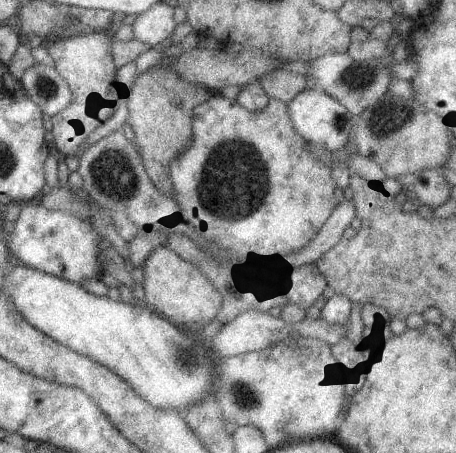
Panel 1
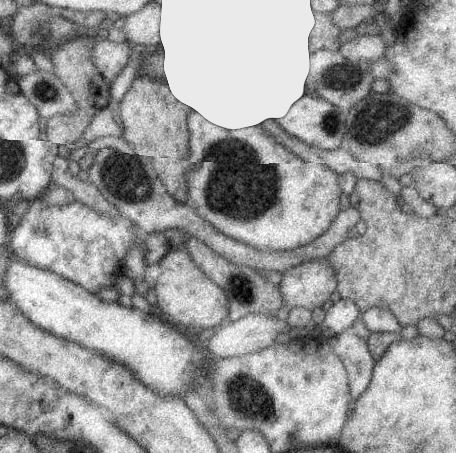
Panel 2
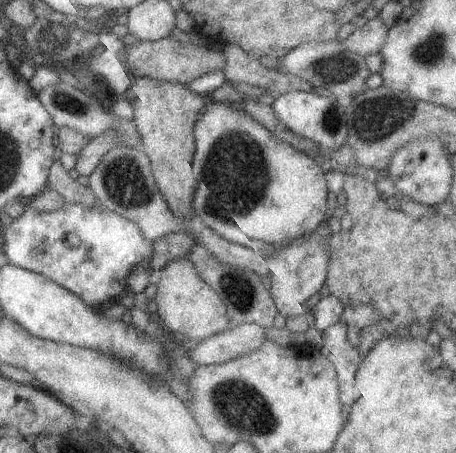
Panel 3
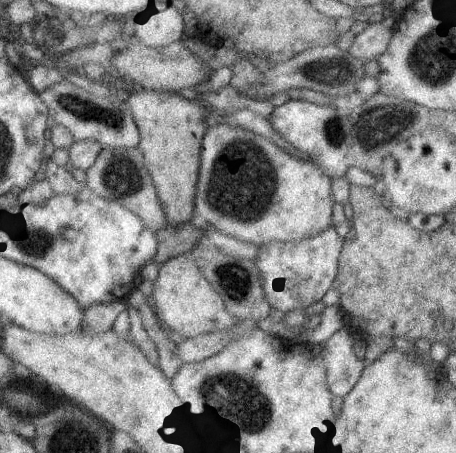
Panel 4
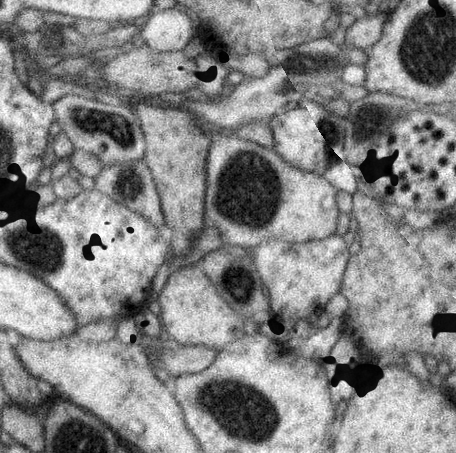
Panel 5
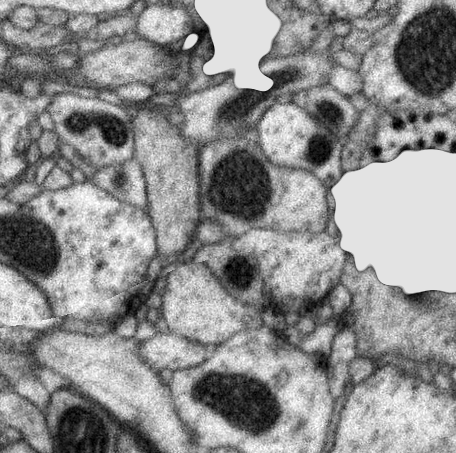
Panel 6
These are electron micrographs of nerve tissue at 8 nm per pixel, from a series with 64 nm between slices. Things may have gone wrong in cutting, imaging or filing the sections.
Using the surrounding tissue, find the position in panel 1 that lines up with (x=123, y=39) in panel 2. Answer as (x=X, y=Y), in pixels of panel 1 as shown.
(x=131, y=39)

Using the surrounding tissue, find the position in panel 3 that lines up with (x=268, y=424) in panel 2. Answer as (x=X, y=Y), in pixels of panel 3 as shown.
(x=265, y=430)

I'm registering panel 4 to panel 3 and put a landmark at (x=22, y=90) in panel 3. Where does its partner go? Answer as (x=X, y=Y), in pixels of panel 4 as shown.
(x=17, y=84)

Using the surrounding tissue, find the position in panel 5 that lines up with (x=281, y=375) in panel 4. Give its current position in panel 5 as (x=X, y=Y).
(x=286, y=382)

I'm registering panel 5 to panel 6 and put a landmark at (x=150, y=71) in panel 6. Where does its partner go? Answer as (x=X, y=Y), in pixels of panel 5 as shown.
(x=161, y=77)

